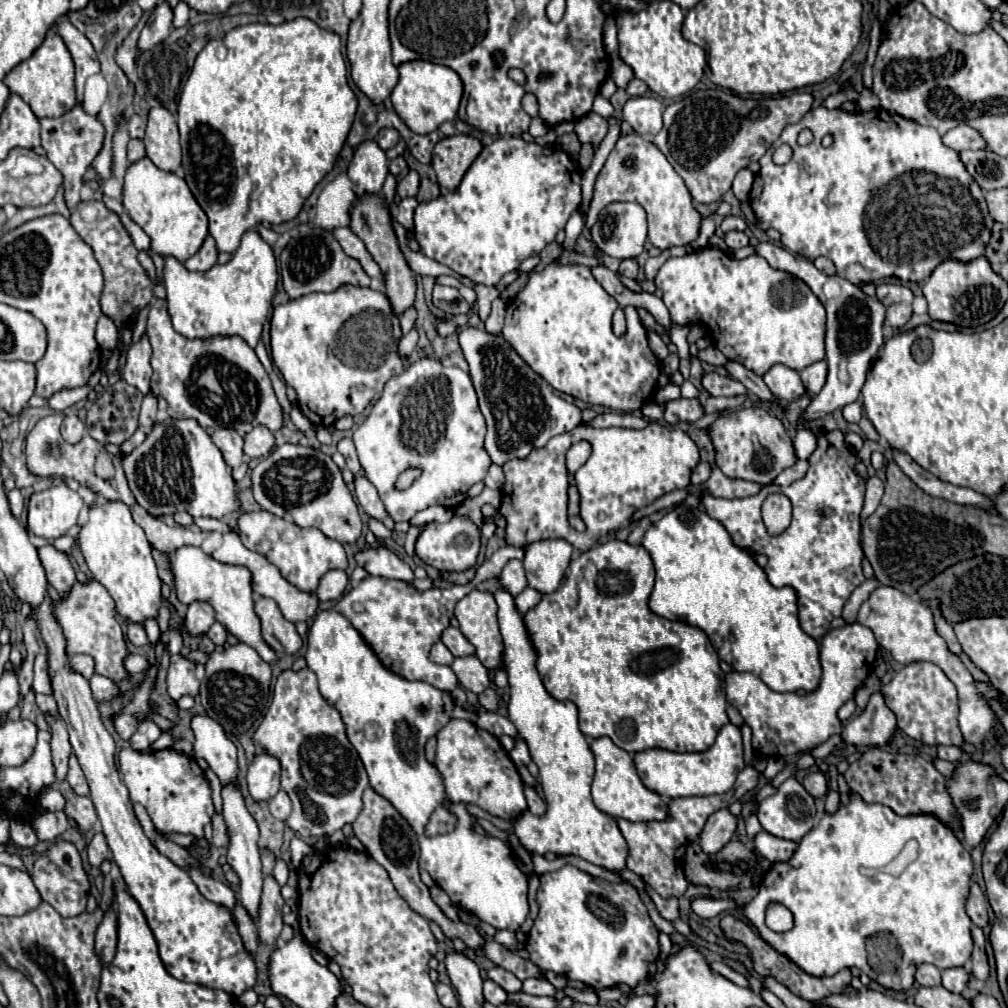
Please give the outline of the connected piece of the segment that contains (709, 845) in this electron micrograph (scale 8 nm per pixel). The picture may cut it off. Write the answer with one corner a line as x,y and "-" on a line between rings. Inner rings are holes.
722,808
718,810
716,814
712,814
700,834
700,846
706,854
714,854
718,850
722,850
732,834
736,832
736,826
738,826
738,818
734,814
730,814
728,808

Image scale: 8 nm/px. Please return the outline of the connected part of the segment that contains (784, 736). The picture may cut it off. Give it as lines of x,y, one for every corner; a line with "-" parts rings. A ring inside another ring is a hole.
854,622
854,624
846,624
844,628
836,628
830,630
822,642
820,642
820,664
822,664
822,678
816,690
812,692
804,692
804,694
796,694
796,692
774,692
770,690
758,676
748,674
748,672
728,672
724,678
724,692
726,692
726,700
728,704
732,704
740,716
744,718
744,722
752,728
752,748
754,752
762,754
762,756
776,756
776,758
786,758
792,756
800,750
810,750
816,748
820,744
824,744
832,734
842,732
842,722
838,718
838,708
848,702
850,698
854,698
856,688
870,676
870,668
874,666
876,660
876,650
878,644
874,640
874,634
870,628

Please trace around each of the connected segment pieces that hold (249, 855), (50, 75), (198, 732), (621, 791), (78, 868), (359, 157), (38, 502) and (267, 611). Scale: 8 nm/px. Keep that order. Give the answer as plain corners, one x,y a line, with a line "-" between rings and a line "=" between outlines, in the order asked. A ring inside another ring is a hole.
226,784
222,786
222,816
226,822
226,830
228,830
228,864
232,866
232,870
240,876
240,892
238,898
242,902
242,906
250,912
252,918
256,918
258,914
258,906
260,906
260,894
262,894
262,864
260,864
260,848
258,848
258,826
256,820
250,816
250,812
246,810
244,804
244,796
238,784
=
48,34
28,60
20,62
12,72
8,72
4,84
10,88
10,92
18,94
30,104
36,118
60,118
78,104
72,78
72,58
68,58
68,50
64,50
64,42
58,34
=
206,714
192,716
194,756
204,758
216,772
220,782
230,782
238,776
236,746
226,736
224,728
=
608,736
596,738
590,742
590,750
596,758
596,774
592,782
592,798
594,804
614,818
624,818
632,822
648,822
648,820
664,820
666,818
666,802
652,790
648,790
634,766
632,756
618,748
=
56,840
48,850
38,854
30,874
32,874
32,880
34,880
42,900
48,902
50,906
54,906
66,918
82,914
86,910
88,892
90,892
90,880
88,880
88,876
84,872
80,852
76,850
76,846
72,842
=
364,140
348,166
348,176
354,184
354,192
366,194
366,192
380,192
382,184
388,174
388,158
386,152
374,142
=
64,482
34,492
28,502
28,528
36,536
54,540
76,526
84,500
=
256,596
254,598
254,612
260,618
262,640
278,654
296,654
302,646
302,638
296,632
296,626
288,622
278,604
272,598

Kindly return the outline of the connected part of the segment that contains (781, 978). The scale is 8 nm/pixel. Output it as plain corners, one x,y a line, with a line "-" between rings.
724,914
722,920
720,920
720,926
722,926
722,930
724,930
724,934
726,934
728,940
742,942
742,944
750,950
752,960
754,960
754,970
756,970
758,974
776,978
776,980
778,980
780,984
784,984
792,994
796,994
796,996
800,996
800,998
804,998
804,1000
812,1000
812,1002
814,1002
814,1000
822,1000
822,998
826,998
826,996
840,994
840,992
844,992
844,990
850,986
850,980
852,980
850,970
842,970
842,972
838,972
836,976
830,976
830,978
810,976
810,974
806,974
798,964
794,964
790,958
786,958
784,954
776,952
768,942
764,942
764,940
760,938
760,934
756,934
748,924
744,924
740,918
736,918
736,916
732,916
732,914

